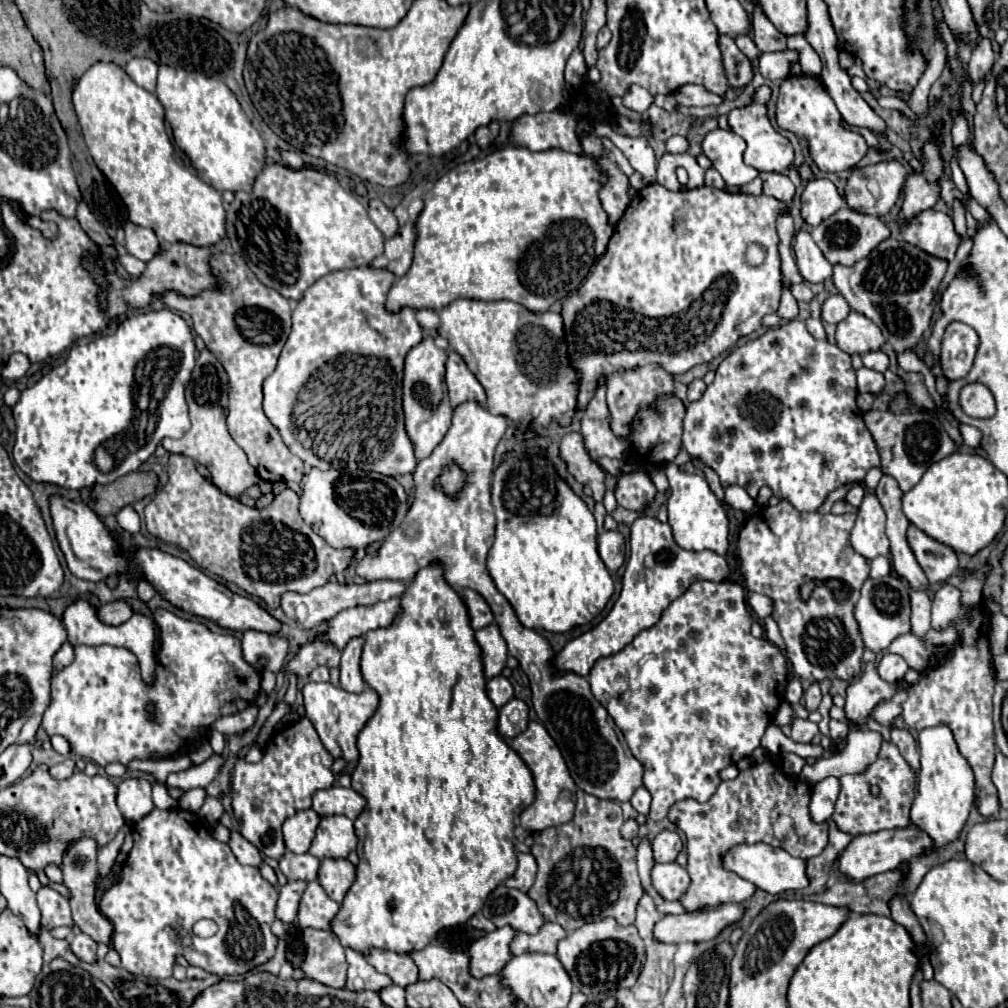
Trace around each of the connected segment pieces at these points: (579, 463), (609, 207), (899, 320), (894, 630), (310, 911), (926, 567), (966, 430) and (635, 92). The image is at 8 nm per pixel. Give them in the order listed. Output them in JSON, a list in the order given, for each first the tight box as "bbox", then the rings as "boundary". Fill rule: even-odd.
[{"bbox":[560,432,606,502],"boundary":[[[568,432],[560,446],[560,456],[566,460],[568,470],[580,484],[592,488],[594,500],[602,502],[606,486],[604,486],[604,470],[586,454],[582,436],[576,432]]]},{"bbox":[596,158,630,224],"boundary":[[[598,158],[596,162],[598,162],[600,172],[606,174],[606,178],[608,178],[606,184],[598,192],[598,198],[600,198],[604,212],[608,214],[608,222],[616,224],[620,220],[620,216],[624,214],[624,210],[628,208],[628,202],[630,202],[628,176],[618,168],[618,164],[614,160]]]},{"bbox":[834,238,948,352],"boundary":[[[888,238],[870,256],[854,266],[834,266],[834,286],[848,300],[850,308],[870,318],[886,336],[894,352],[914,350],[930,328],[938,286],[946,274],[948,260],[926,258],[926,252],[896,238]]]},{"bbox":[856,576,910,654],"boundary":[[[884,576],[878,580],[868,578],[862,586],[862,596],[856,604],[856,622],[860,626],[860,634],[862,634],[866,648],[870,648],[876,654],[886,650],[896,636],[910,632],[910,588],[908,584],[894,576]]]},{"bbox":[298,882,340,930],"boundary":[[[310,882],[300,902],[298,924],[302,928],[330,930],[330,924],[338,914],[338,910],[340,910],[340,904],[330,900],[318,882]]]},{"bbox":[908,524,958,584],"boundary":[[[914,524],[908,526],[908,544],[932,584],[942,584],[958,570],[956,552],[950,546],[930,538]]]},{"bbox":[960,422,982,448],"boundary":[[[960,422],[960,434],[962,434],[962,438],[964,438],[964,444],[966,446],[970,446],[970,448],[976,448],[978,444],[980,444],[980,440],[982,440],[982,434],[980,434],[980,430],[978,428],[974,428],[974,426],[968,426],[968,424],[962,424]]]},{"bbox":[622,86,654,114],"boundary":[[[630,86],[628,94],[624,94],[622,102],[630,110],[636,110],[638,114],[644,114],[650,108],[650,104],[654,102],[654,96],[648,90],[644,90],[642,86]]]}]

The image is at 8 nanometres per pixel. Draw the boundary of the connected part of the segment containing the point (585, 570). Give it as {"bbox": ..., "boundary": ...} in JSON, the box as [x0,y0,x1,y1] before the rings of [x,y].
{"bbox":[488,448,614,632],"boundary":[[[540,448],[506,452],[500,466],[492,472],[492,504],[496,510],[496,540],[488,552],[488,572],[516,610],[520,622],[534,630],[568,632],[574,626],[594,620],[610,600],[614,582],[598,556],[594,514],[574,494],[568,482],[556,474],[546,452]]]}

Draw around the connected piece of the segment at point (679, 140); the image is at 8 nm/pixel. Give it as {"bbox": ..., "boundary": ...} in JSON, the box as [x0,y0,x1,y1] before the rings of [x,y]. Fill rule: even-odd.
{"bbox":[666,136,688,154],"boundary":[[[672,136],[666,142],[666,150],[672,154],[682,154],[688,150],[688,140],[684,136]]]}

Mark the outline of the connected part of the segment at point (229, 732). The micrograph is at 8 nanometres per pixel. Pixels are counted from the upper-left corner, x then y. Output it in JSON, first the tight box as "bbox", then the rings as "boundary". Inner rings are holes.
{"bbox":[212,706,258,736],"boundary":[[[250,706],[246,708],[244,712],[240,714],[234,714],[234,716],[226,716],[226,718],[218,718],[214,724],[212,724],[212,730],[218,730],[226,736],[234,736],[234,734],[242,734],[246,730],[250,730],[254,726],[258,718],[258,706]]]}

